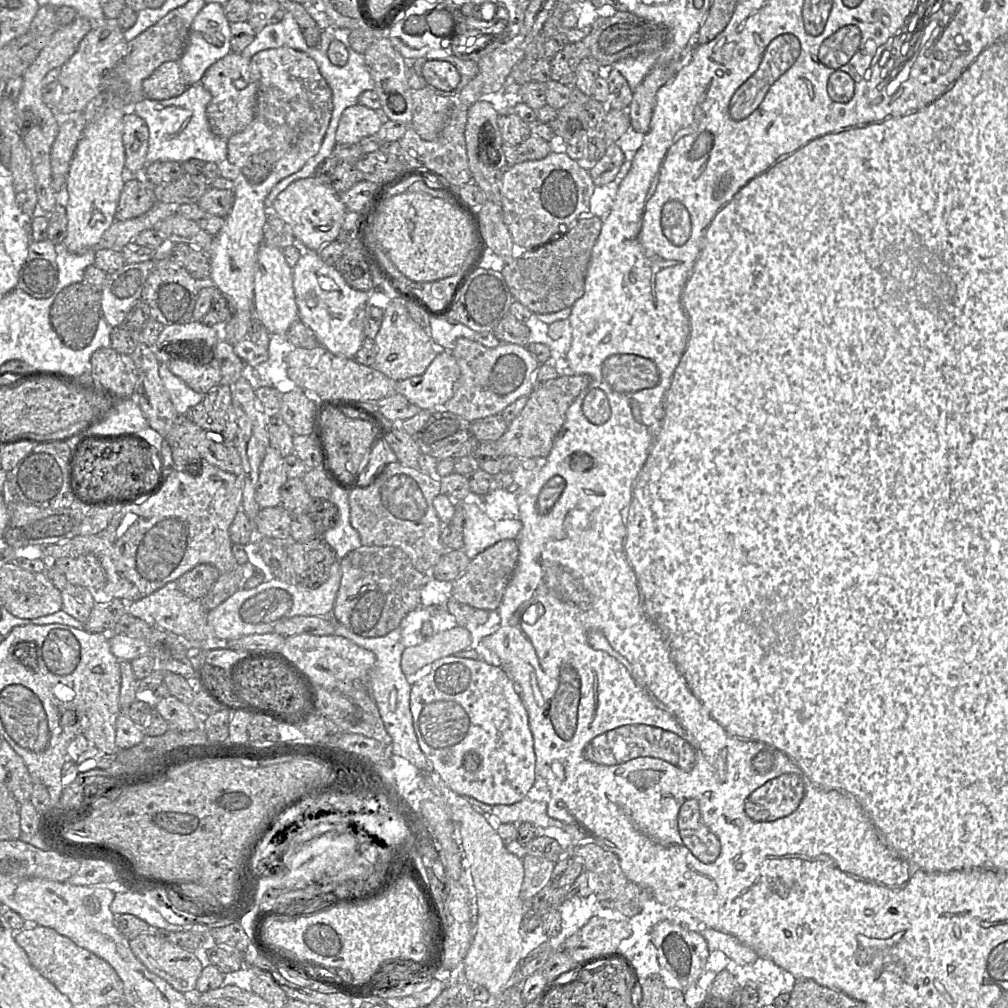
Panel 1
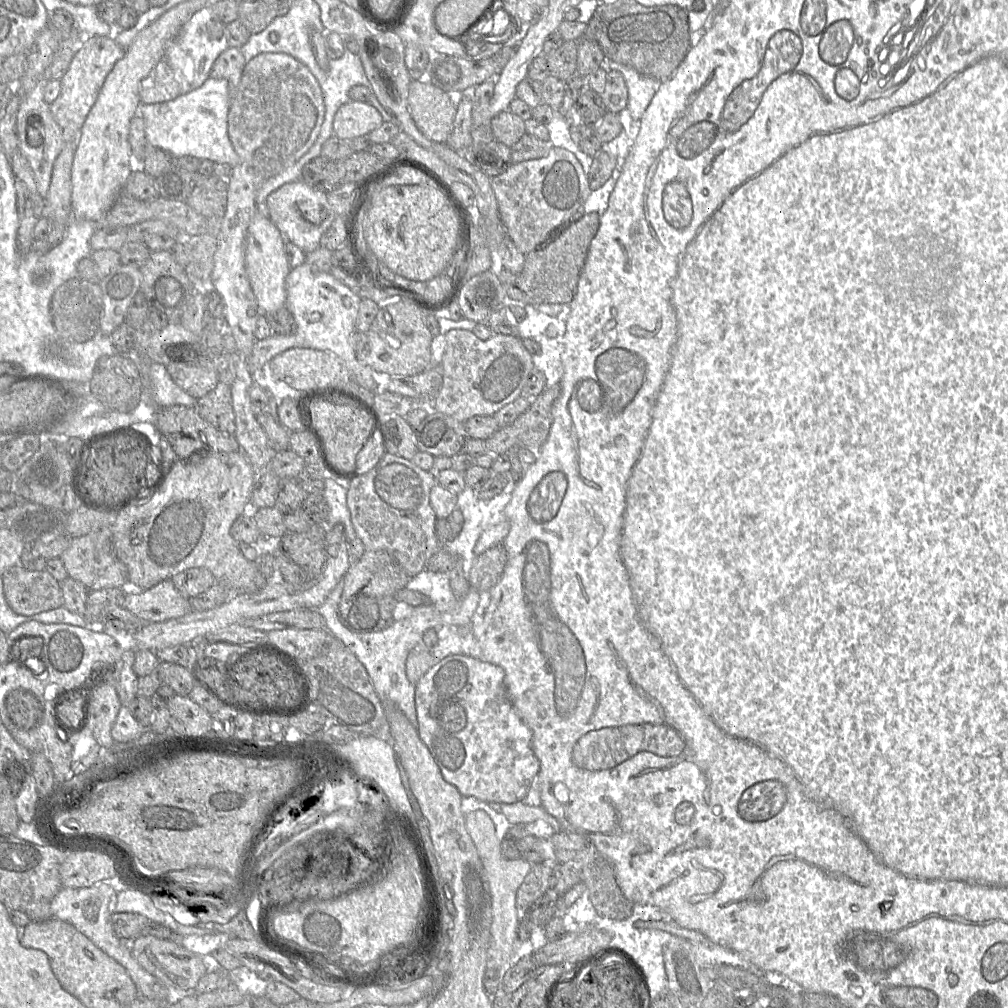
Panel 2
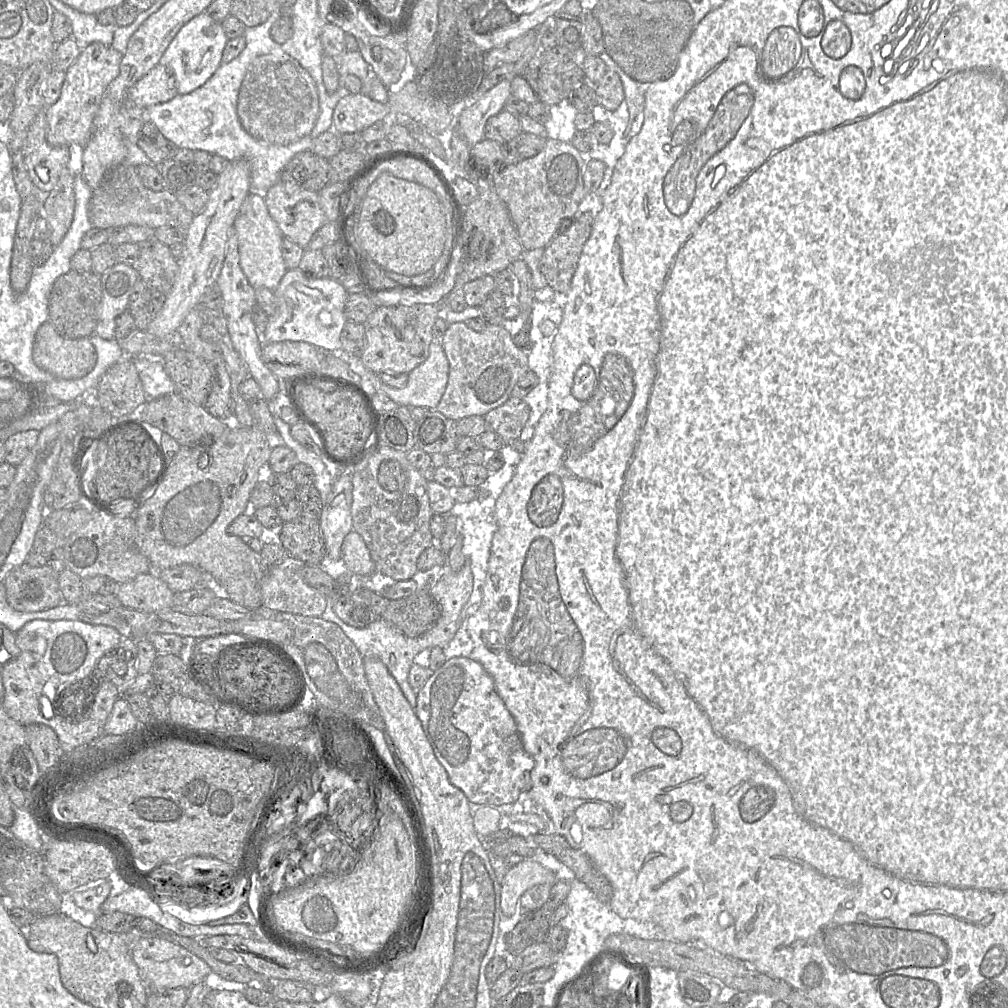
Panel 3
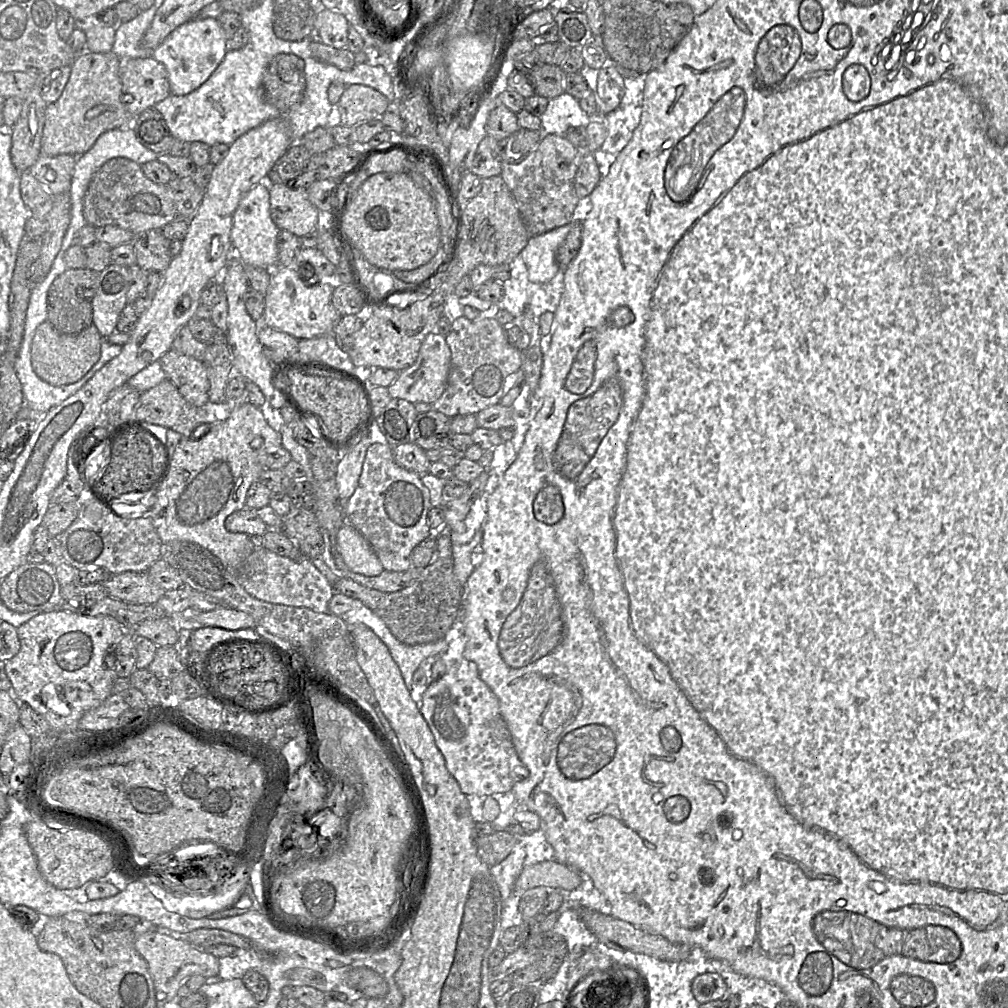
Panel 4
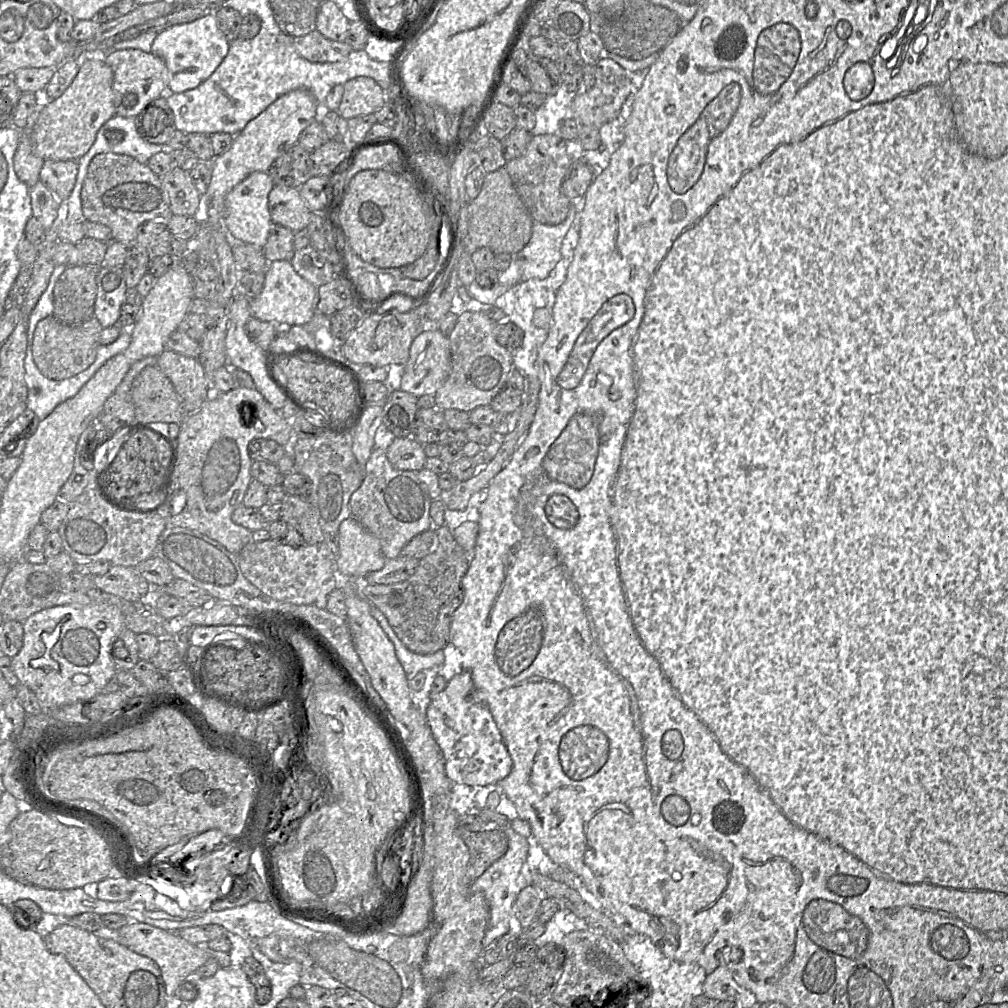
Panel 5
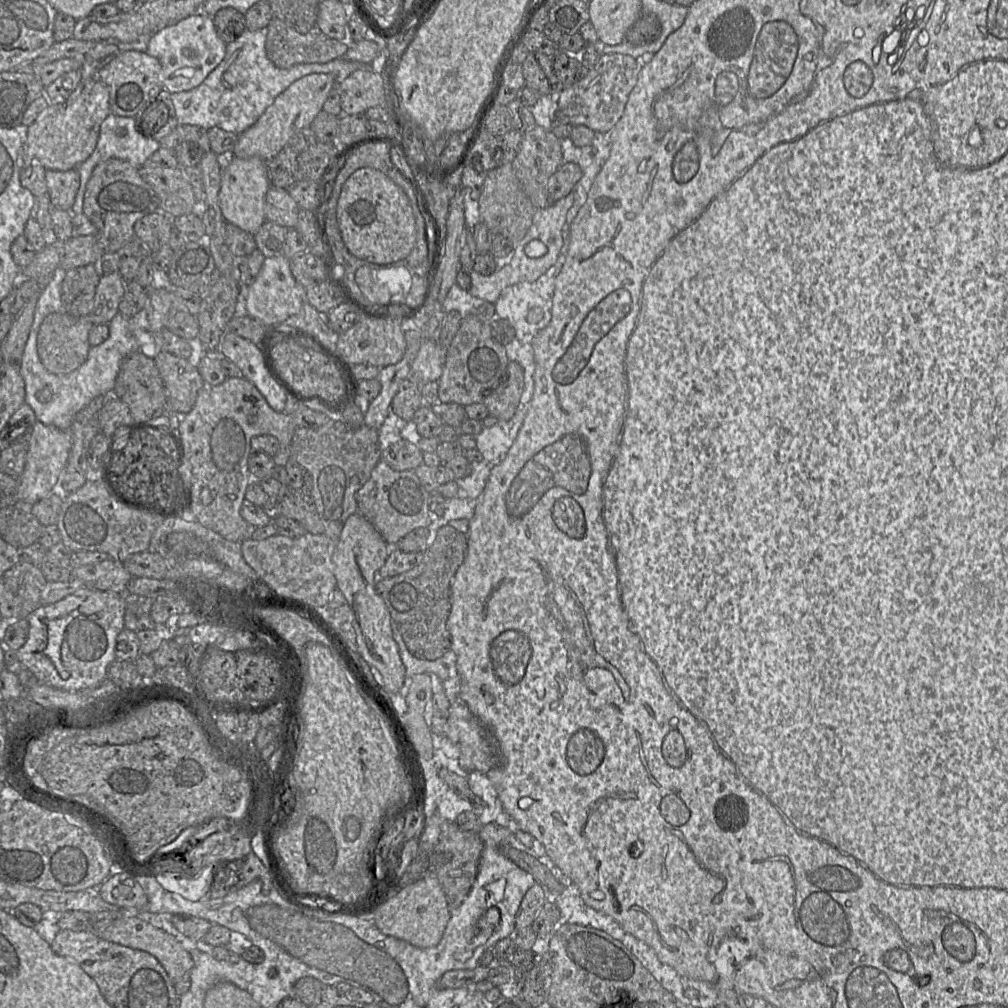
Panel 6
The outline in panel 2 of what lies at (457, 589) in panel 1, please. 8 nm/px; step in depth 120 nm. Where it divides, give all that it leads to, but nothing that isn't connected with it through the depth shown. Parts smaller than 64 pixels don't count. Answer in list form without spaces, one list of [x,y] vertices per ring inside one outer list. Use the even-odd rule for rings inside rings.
[[[495,545],[477,556],[468,572],[470,588],[479,593],[489,592],[500,580],[507,562],[507,553],[502,545]]]

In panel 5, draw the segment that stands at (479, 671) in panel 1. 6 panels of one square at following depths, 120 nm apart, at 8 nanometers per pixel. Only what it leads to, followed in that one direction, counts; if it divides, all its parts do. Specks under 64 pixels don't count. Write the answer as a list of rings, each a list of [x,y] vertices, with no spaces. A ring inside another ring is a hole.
[[[463,670],[447,682],[445,689],[433,698],[426,710],[426,721],[445,759],[445,773],[453,784],[486,786],[497,784],[508,776],[512,759],[487,706],[478,699],[471,674]]]

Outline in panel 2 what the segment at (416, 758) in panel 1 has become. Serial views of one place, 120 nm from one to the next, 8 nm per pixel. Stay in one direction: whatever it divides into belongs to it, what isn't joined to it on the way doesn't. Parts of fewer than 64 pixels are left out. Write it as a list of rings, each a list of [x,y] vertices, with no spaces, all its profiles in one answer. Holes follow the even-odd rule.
[[[343,579],[329,593],[325,602],[318,607],[317,611],[324,619],[324,628],[333,636],[340,639],[344,645],[357,657],[366,668],[373,686],[382,700],[393,701],[406,715],[409,721],[418,731],[418,719],[415,704],[416,685],[411,683],[406,674],[406,659],[408,654],[422,640],[426,630],[450,626],[470,626],[474,621],[476,609],[479,605],[479,592],[470,588],[467,595],[458,602],[451,611],[439,612],[434,605],[414,607],[413,613],[402,620],[395,621],[385,630],[371,633],[356,633],[345,627],[338,614],[338,606],[343,592]]]

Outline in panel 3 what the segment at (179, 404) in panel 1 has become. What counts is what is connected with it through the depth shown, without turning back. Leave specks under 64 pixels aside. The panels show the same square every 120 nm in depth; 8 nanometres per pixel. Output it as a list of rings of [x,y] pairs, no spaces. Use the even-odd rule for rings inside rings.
[[[145,358],[144,361],[140,361],[139,377],[147,399],[176,392],[175,384],[160,359]]]

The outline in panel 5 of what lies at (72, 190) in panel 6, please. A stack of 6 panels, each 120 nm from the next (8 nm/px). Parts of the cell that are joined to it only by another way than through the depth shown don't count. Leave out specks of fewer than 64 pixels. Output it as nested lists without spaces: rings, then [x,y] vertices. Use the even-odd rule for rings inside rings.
[[[45,160],[40,171],[40,181],[64,205],[75,185],[77,172],[75,160]]]

